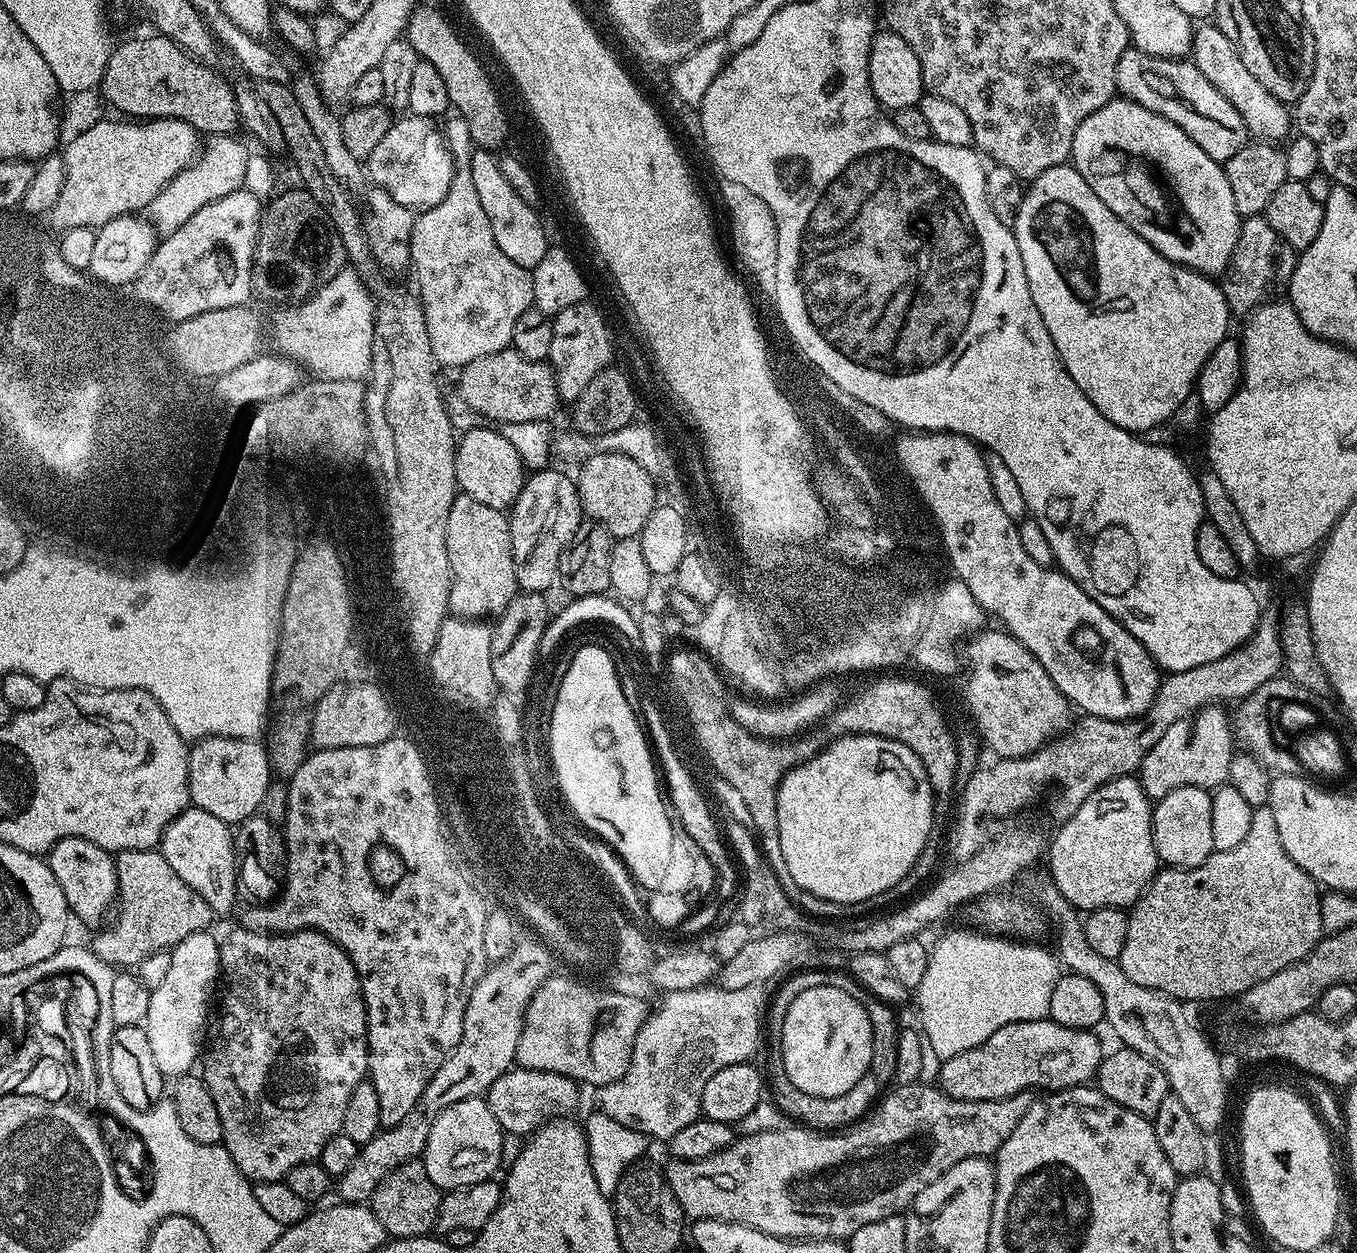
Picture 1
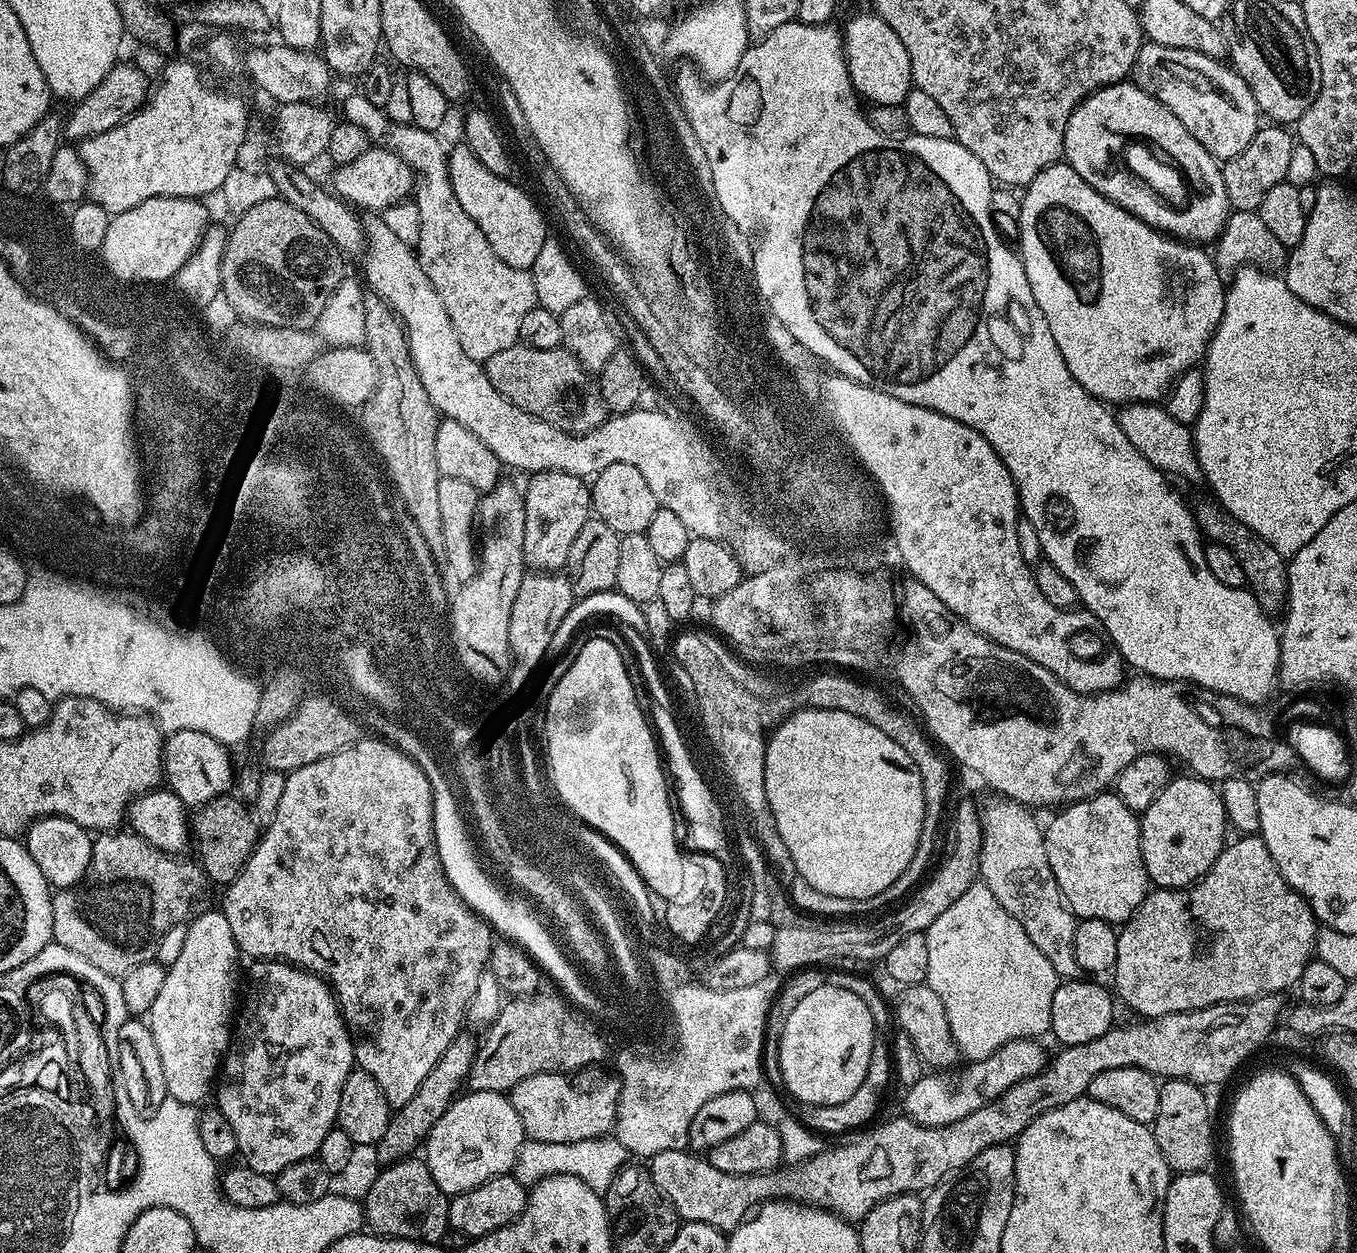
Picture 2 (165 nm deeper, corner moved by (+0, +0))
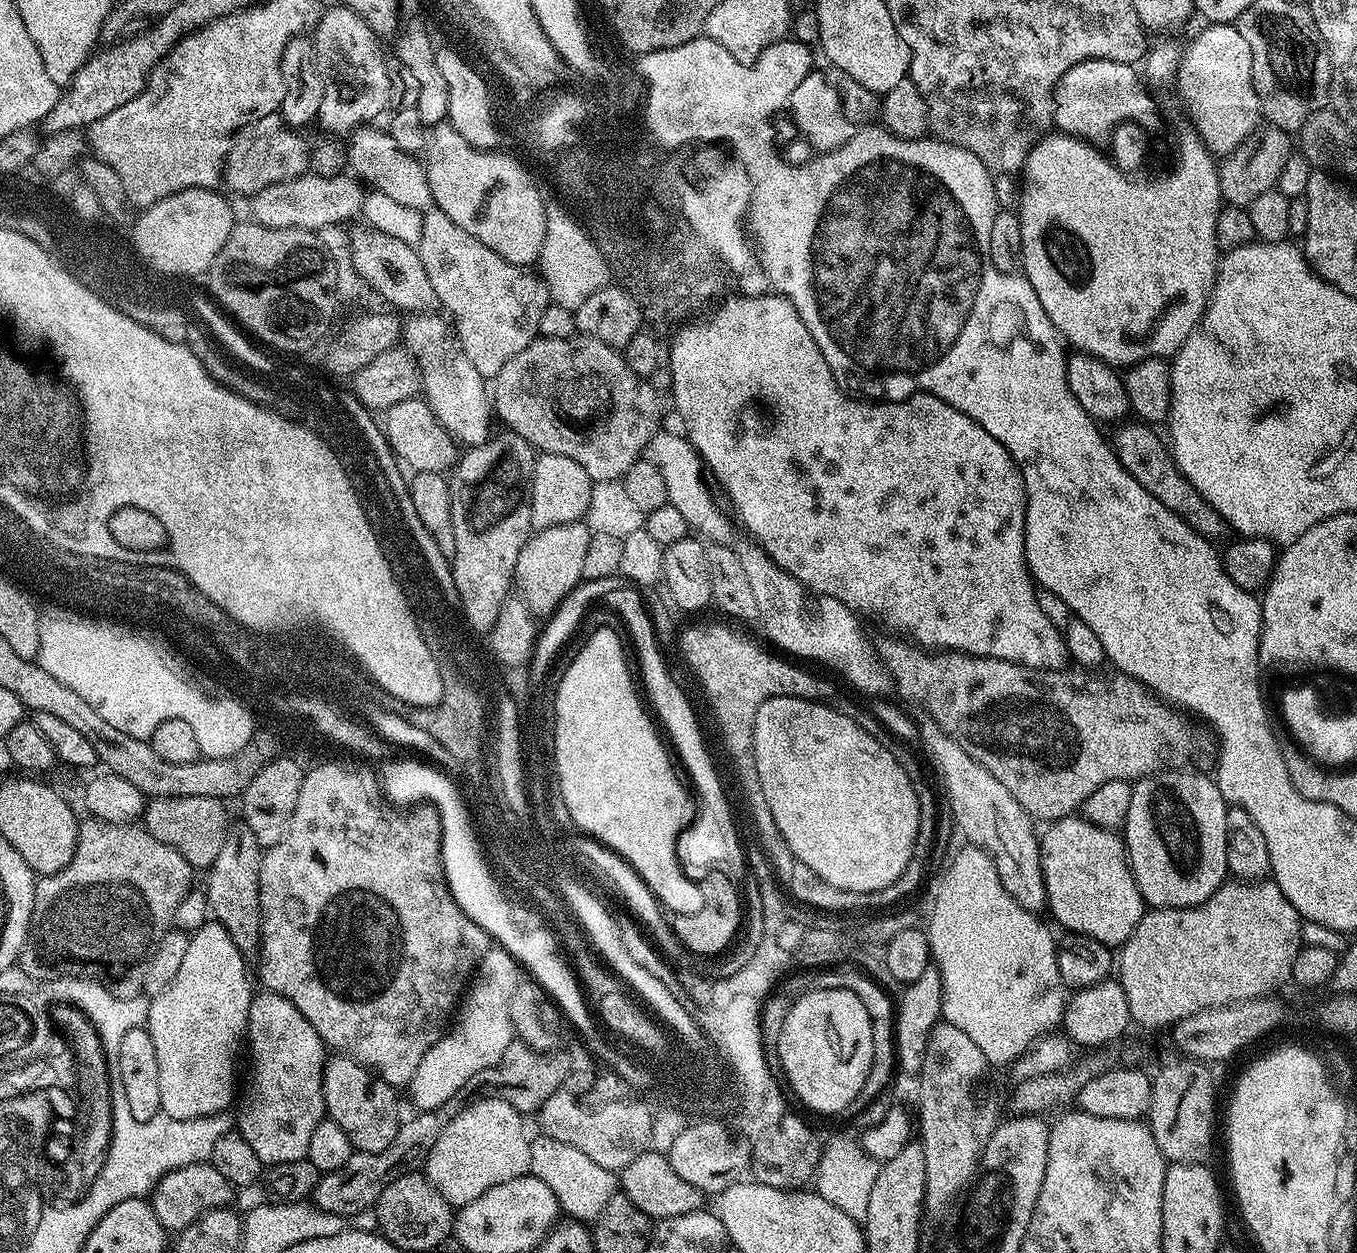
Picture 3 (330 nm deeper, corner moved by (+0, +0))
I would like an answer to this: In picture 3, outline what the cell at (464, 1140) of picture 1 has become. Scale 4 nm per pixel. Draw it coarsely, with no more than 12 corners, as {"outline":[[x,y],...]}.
{"outline":[[499,1098],[442,1130],[428,1180],[453,1209],[529,1175],[525,1117]]}

